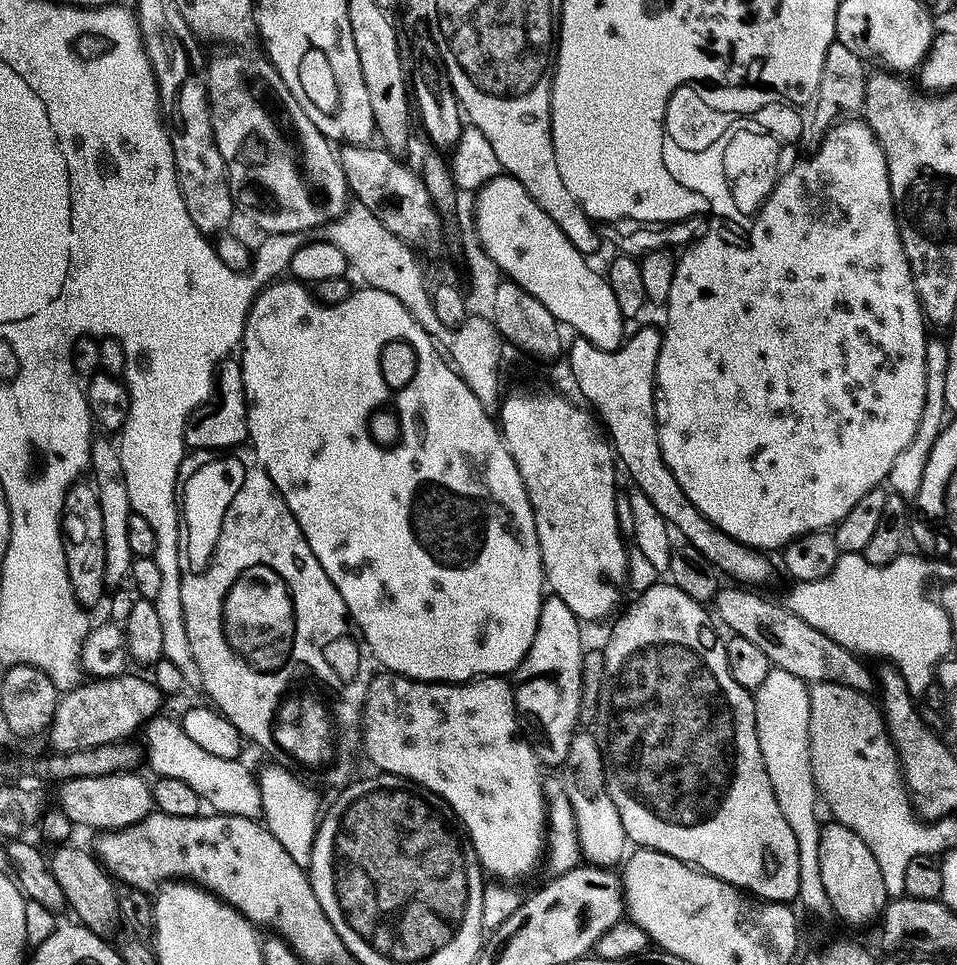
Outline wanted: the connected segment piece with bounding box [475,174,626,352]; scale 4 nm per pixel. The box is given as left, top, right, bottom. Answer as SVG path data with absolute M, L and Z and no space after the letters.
M502 174L480 189L476 197L477 232L485 252L498 265L509 281L516 283L542 302L550 314L565 329L573 328L575 335L588 340L594 347L607 352L623 348L625 320L614 290L607 279L591 268L589 261L550 222L550 214L526 194L526 186L513 176Z

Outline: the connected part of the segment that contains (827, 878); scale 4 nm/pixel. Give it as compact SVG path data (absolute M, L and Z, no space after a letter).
M832 822L829 828L827 825L822 831L819 861L823 885L826 886L833 913L856 928L864 928L872 923L875 925L883 917L890 897L886 881L882 878L882 870L878 866L878 858L870 854L870 846L866 846L866 842L862 842L862 838L845 824Z

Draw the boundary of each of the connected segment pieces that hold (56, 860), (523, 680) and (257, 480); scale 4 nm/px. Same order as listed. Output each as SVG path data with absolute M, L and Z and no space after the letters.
M60 846L50 856L50 867L58 886L62 886L62 894L67 907L76 911L75 919L83 927L94 934L108 938L115 930L116 923L121 923L119 908L119 891L113 877L106 871L104 864L91 851L83 852L73 846Z
M549 595L542 606L542 614L538 618L538 634L534 638L534 646L525 658L524 665L520 667L518 679L520 685L515 685L516 706L525 717L528 716L536 723L540 736L544 739L542 747L542 760L545 765L567 765L572 747L582 724L581 708L583 706L583 662L586 653L584 646L584 632L581 620L576 617L574 610L562 602L562 598Z
M232 450L225 454L223 451L193 451L185 455L180 467L180 488L182 489L182 528L186 533L180 553L182 606L186 614L186 630L190 634L194 656L202 673L202 685L204 684L209 694L216 699L215 707L223 712L226 719L251 743L253 740L258 747L265 748L268 752L285 752L304 768L320 768L323 764L330 763L336 756L336 765L329 770L328 780L332 784L340 784L339 786L347 785L357 775L355 774L356 751L359 749L361 751L362 748L362 713L367 709L369 697L373 693L372 684L378 675L378 661L372 652L372 647L364 641L364 635L353 624L342 594L338 594L326 570L322 570L322 562L314 558L314 550L310 550L310 542L306 542L306 534L302 534L302 526L298 526L298 518L294 518L290 506L286 506L282 494L274 486L268 471L260 465L255 452Z

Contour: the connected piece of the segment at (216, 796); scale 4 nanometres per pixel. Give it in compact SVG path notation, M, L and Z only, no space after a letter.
M157 718L147 725L148 750L146 749L146 764L156 771L157 777L177 779L186 782L190 789L197 792L201 801L208 804L213 813L222 816L237 816L238 818L250 818L260 820L264 814L262 806L262 794L260 793L260 781L250 769L240 760L227 760L226 758L214 758L194 742L184 732L179 723L172 720Z

